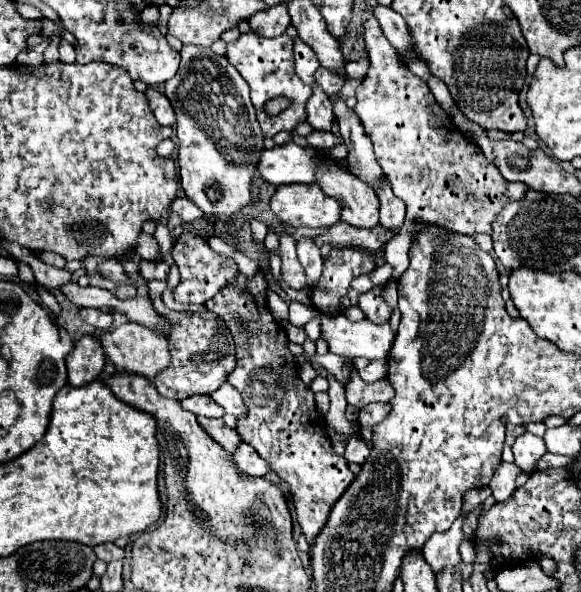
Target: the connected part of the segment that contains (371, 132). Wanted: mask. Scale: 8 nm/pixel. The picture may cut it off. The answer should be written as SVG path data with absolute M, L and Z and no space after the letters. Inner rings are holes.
M369 17L365 21L365 47L369 53L369 71L361 81L361 85L357 87L355 113L359 115L367 137L373 141L377 163L385 171L393 187L393 193L407 205L405 225L401 227L399 235L395 235L385 245L385 261L393 267L393 275L389 283L395 283L409 267L407 253L409 253L411 235L421 225L427 223L439 225L463 235L475 235L475 233L491 235L491 223L501 213L501 209L513 201L521 201L529 191L529 187L523 183L511 183L503 179L497 167L483 155L483 151L451 123L451 117L435 101L429 87L419 77L411 75L411 71L407 71L407 67L399 61L395 49L391 47L391 43L387 43L385 35L381 33L381 27L375 17Z

